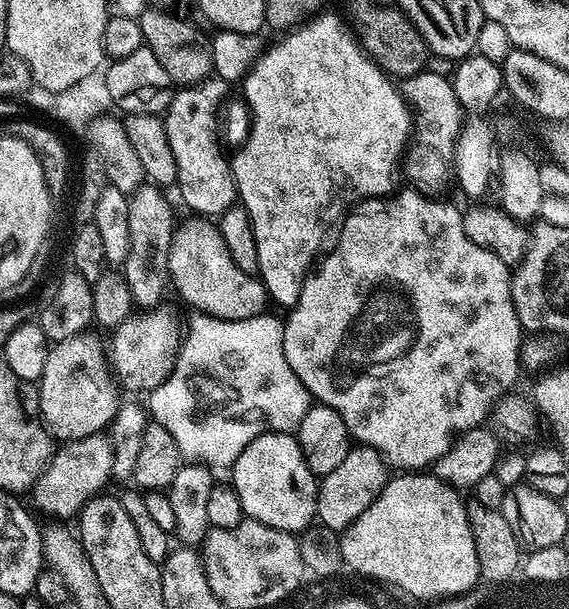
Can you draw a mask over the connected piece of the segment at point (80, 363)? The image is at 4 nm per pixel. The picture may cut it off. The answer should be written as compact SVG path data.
M81 334L53 343L49 347L46 370L42 370L38 387L38 412L44 415L44 424L56 442L77 440L95 432L104 432L116 417L118 388L105 349L92 334Z

